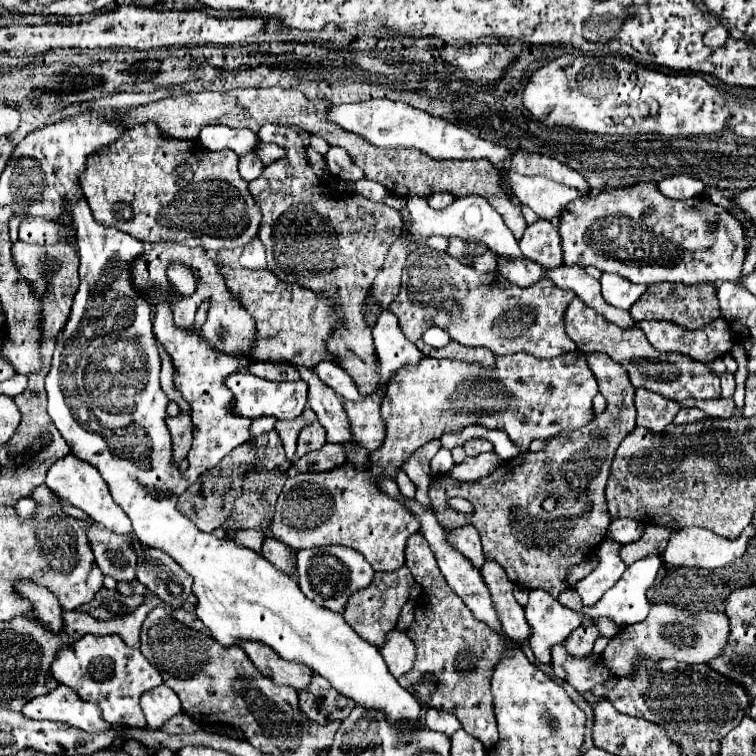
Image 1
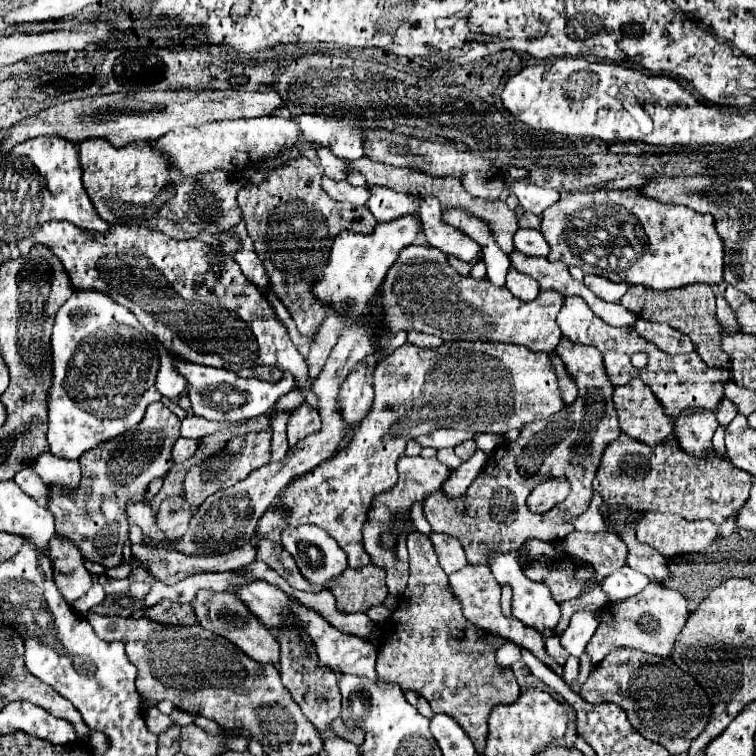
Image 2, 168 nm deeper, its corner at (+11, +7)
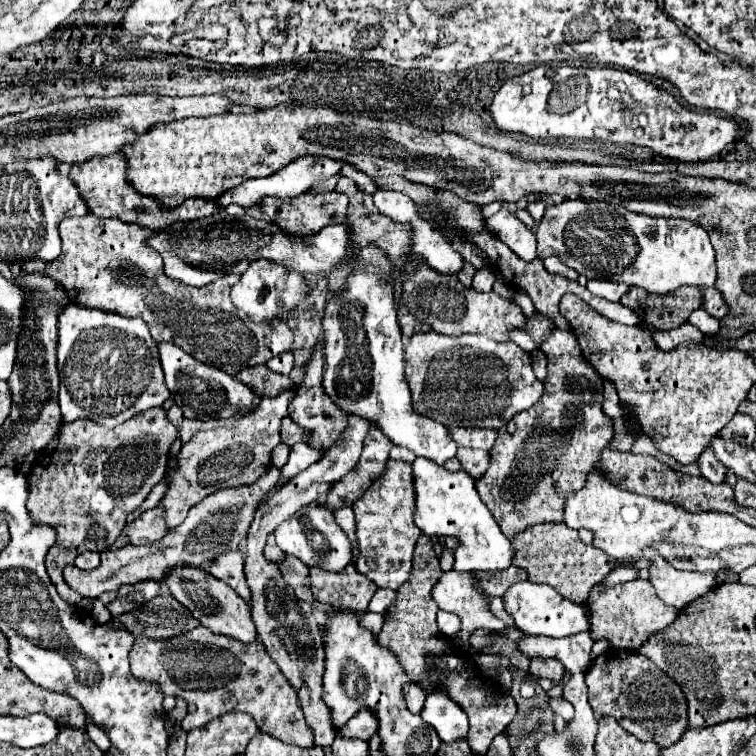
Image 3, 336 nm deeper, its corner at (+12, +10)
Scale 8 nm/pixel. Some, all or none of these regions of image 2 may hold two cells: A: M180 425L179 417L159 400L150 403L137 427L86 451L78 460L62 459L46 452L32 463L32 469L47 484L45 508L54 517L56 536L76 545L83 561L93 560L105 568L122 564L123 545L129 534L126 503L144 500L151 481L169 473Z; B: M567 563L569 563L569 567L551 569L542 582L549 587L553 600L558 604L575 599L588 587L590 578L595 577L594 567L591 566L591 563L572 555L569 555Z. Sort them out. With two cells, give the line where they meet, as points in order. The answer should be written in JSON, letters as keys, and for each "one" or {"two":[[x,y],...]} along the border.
{"A":{"two":[[78,460],[79,479],[75,485],[72,487],[54,483],[47,485]]},"B":"one"}

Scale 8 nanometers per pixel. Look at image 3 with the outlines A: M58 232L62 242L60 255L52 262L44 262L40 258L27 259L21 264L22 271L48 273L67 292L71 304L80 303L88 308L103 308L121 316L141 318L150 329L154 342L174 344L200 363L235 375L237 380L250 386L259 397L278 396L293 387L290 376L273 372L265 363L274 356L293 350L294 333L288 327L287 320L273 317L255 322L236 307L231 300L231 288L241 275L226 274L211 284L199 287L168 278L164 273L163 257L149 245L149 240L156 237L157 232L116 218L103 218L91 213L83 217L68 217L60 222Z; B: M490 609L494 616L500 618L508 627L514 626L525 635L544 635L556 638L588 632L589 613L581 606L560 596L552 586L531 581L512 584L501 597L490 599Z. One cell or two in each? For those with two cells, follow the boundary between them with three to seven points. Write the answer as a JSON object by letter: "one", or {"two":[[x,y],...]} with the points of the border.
{"A":{"two":[[264,365],[258,364],[244,367],[235,375]]},"B":{"two":[[501,596],[504,610],[513,620],[515,626]]}}

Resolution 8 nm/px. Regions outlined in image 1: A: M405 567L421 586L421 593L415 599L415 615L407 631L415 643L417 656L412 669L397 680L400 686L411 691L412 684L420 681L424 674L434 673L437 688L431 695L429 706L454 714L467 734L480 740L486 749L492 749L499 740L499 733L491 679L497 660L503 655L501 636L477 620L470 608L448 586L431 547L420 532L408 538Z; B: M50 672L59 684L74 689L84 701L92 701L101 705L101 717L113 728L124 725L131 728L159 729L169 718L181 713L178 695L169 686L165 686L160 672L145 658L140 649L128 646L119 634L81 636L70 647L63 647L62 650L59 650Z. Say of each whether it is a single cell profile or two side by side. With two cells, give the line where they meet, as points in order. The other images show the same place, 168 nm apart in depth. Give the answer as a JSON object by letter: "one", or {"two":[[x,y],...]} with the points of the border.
{"A":"one","B":{"two":[[163,683],[147,689],[140,696],[140,709],[147,726]]}}

